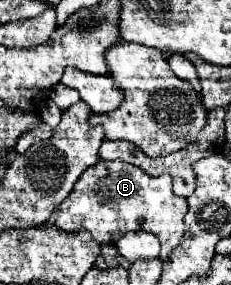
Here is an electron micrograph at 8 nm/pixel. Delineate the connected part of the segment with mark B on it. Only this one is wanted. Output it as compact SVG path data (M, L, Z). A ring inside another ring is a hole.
M97 161L75 183L73 193L61 201L53 211L53 217L43 227L57 227L65 233L79 233L87 229L99 245L113 245L129 231L149 231L161 241L161 259L169 257L169 251L181 243L183 217L187 213L187 201L177 197L171 189L171 177L149 177L141 169L123 161Z

